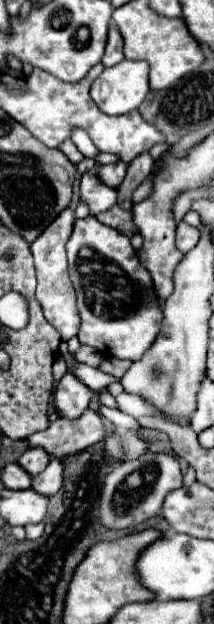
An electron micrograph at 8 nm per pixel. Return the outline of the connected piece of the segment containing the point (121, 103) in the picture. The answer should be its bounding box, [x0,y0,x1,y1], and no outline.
[91,60,149,114]

